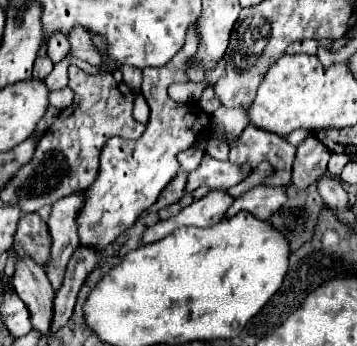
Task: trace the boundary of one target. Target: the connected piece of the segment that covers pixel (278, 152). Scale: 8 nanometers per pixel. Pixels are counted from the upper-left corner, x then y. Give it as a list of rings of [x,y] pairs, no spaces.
[[[250,123],[240,137],[230,141],[230,161],[234,161],[236,165],[242,163],[250,163],[252,169],[256,169],[262,161],[268,161],[274,169],[276,175],[272,179],[268,179],[264,185],[288,185],[290,183],[290,175],[292,175],[292,163],[294,163],[294,153],[296,147],[288,145],[282,137],[274,135],[274,133],[266,133],[266,129],[258,129],[254,123]]]

